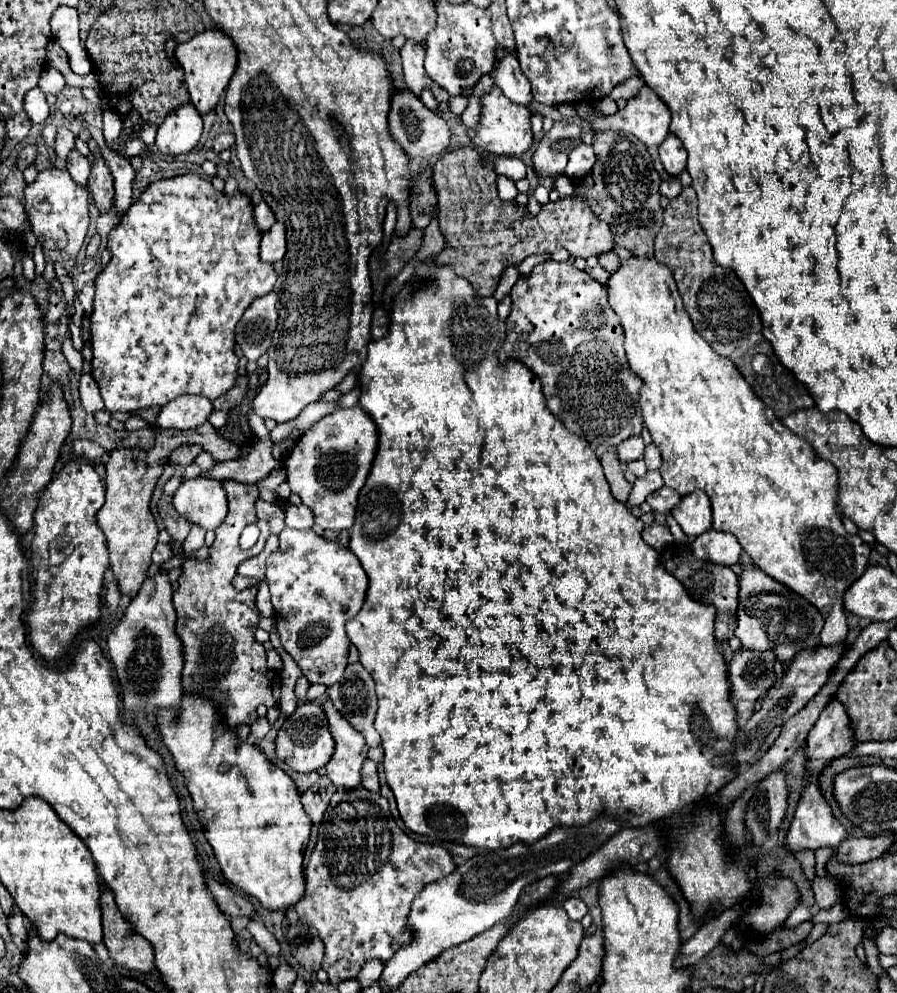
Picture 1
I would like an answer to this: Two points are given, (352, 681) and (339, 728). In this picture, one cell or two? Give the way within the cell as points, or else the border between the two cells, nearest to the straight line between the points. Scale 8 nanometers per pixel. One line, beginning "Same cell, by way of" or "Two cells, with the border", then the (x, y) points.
Two cells, with the border (326, 699), (329, 699), (338, 710), (338, 713), (365, 737), (369, 748)

